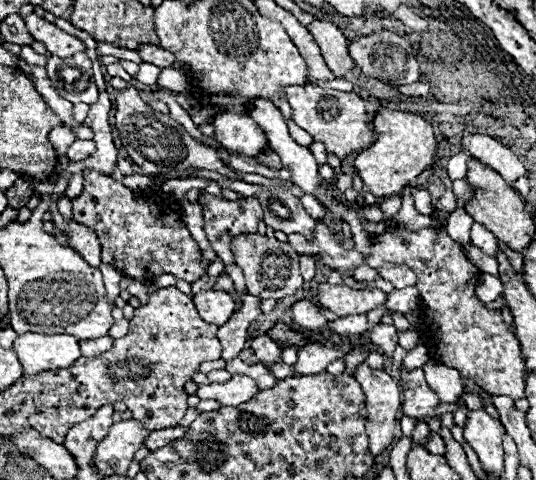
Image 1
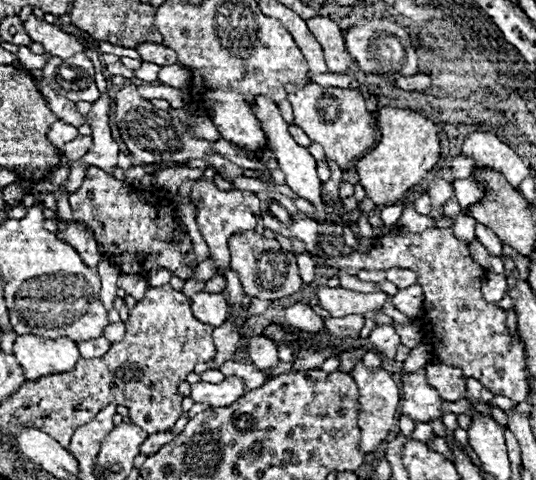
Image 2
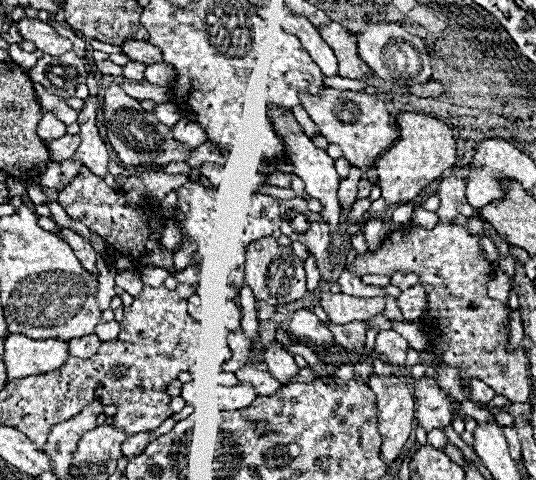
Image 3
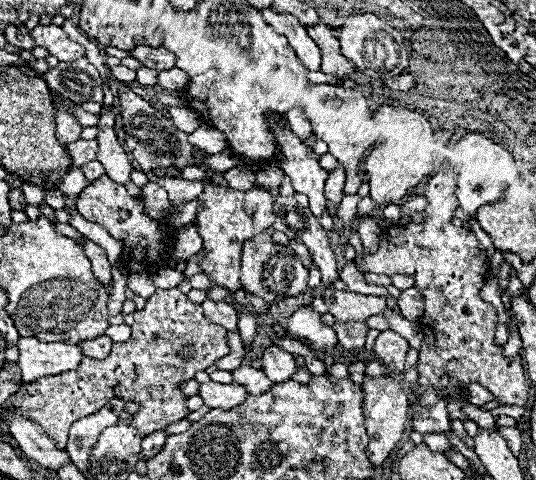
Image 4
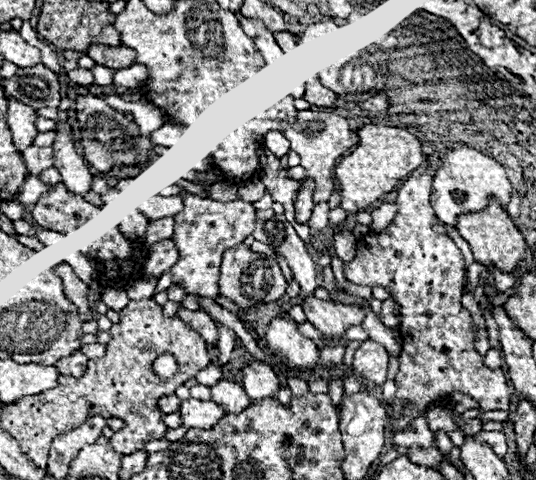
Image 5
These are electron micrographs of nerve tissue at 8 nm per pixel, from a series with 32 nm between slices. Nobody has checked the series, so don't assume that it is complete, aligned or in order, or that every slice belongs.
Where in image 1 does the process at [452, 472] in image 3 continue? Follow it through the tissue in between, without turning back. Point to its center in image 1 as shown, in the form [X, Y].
[425, 467]

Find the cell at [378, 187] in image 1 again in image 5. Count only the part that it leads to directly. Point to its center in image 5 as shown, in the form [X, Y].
[388, 153]

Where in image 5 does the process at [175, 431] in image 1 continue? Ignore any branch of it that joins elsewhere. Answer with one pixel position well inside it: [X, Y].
[133, 464]

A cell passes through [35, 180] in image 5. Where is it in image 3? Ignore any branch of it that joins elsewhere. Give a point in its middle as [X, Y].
[51, 177]

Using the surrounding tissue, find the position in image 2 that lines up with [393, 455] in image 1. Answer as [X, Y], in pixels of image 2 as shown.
[389, 450]

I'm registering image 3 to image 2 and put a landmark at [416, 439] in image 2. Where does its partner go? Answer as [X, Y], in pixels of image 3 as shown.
[428, 444]

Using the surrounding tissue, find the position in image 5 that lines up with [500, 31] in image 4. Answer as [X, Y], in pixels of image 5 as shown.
[477, 38]

